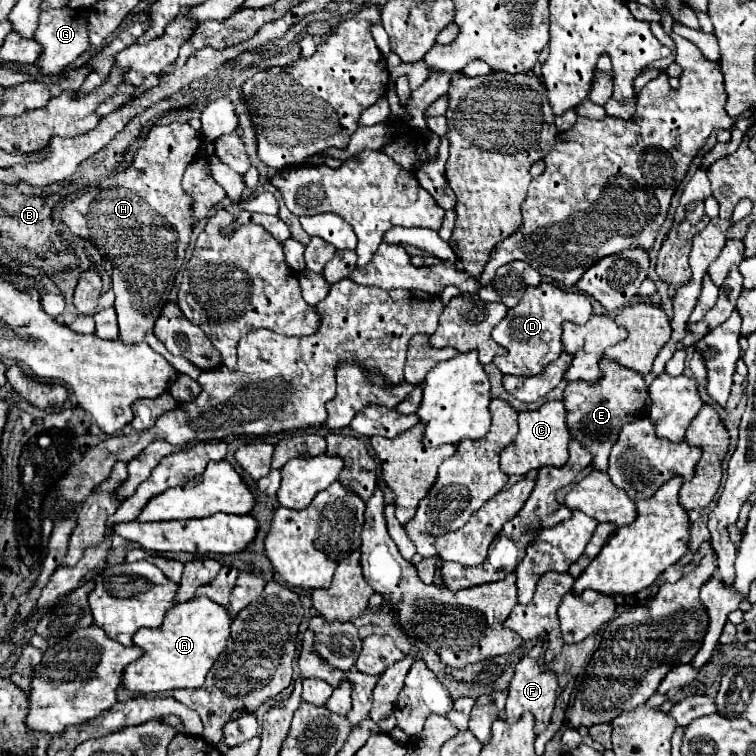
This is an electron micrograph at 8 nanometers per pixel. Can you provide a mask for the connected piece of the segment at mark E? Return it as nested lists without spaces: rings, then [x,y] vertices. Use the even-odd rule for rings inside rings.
[[[601,360],[601,372],[603,376],[599,382],[569,382],[563,392],[563,402],[567,408],[567,426],[571,430],[571,438],[579,440],[594,456],[594,466],[607,472],[609,452],[613,444],[617,442],[619,430],[623,424],[637,420],[639,416],[649,414],[649,392],[645,386],[643,376],[635,374],[633,370],[627,370],[625,366],[619,366],[611,360]],[[591,438],[603,438],[603,461],[601,461],[601,442]]]

